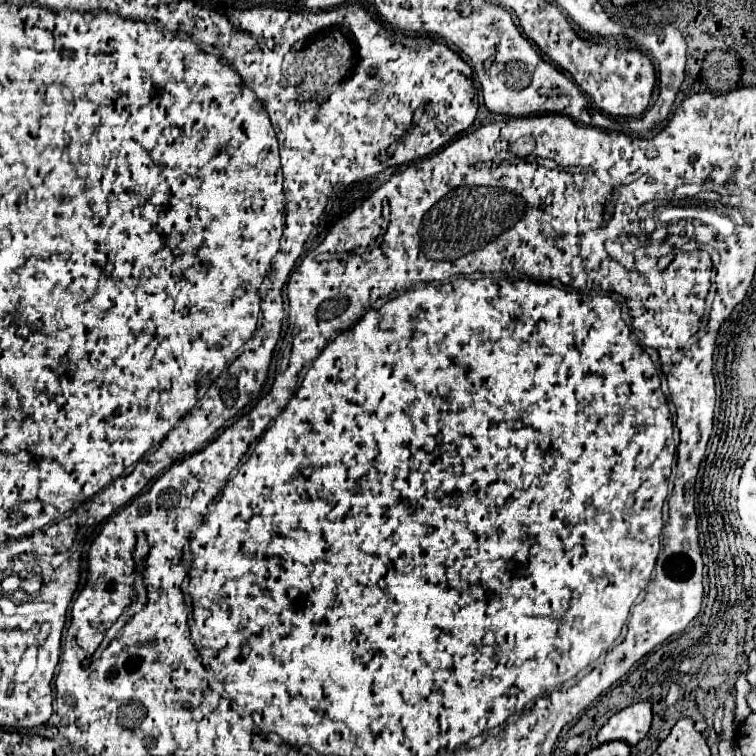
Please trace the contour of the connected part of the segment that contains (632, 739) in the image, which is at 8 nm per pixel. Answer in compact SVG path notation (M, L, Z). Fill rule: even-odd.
M639 701L629 705L627 709L615 713L597 733L599 743L609 741L625 741L629 745L637 745L651 729L653 721L653 705L649 701Z

